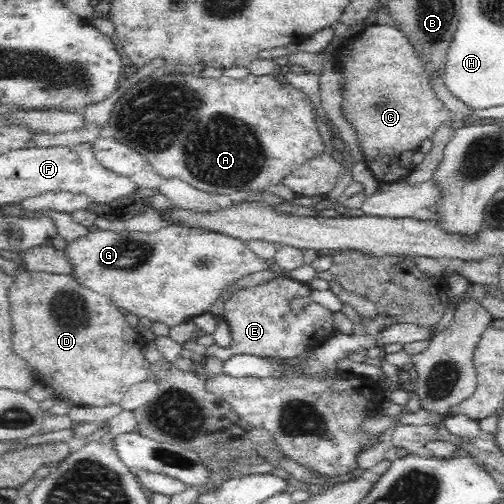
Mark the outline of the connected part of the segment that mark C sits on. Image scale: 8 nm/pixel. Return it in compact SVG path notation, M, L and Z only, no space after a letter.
M366 25L355 40L346 41L338 51L340 65L344 68L341 83L343 109L347 117L354 122L359 139L364 145L364 162L371 174L378 180L394 182L405 178L412 167L411 157L419 151L421 142L431 138L432 130L440 126L440 122L448 120L450 112L437 99L426 82L421 61L413 54L403 35L390 26Z

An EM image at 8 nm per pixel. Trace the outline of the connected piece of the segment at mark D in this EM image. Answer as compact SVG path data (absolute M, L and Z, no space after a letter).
M22 270L14 277L9 288L13 349L38 370L39 382L50 386L54 397L69 398L76 406L120 405L133 384L150 380L151 363L144 357L144 338L124 319L125 312L108 298L71 276Z

